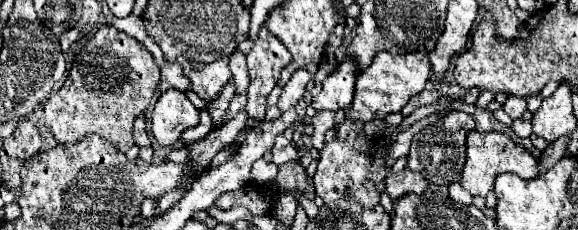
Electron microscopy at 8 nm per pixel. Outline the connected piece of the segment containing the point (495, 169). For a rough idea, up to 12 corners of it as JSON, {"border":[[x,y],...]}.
{"border":[[502,132],[466,136],[462,188],[486,198],[494,178],[538,176],[536,158]]}

